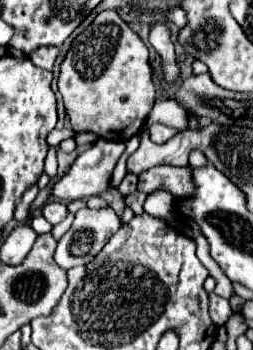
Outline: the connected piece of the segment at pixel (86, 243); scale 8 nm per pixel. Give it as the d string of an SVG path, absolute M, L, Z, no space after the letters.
M110 206L100 210L78 210L74 224L58 242L54 260L64 270L88 264L104 248L104 244L118 232L120 226L122 224L118 224L118 216L116 212L112 212Z

